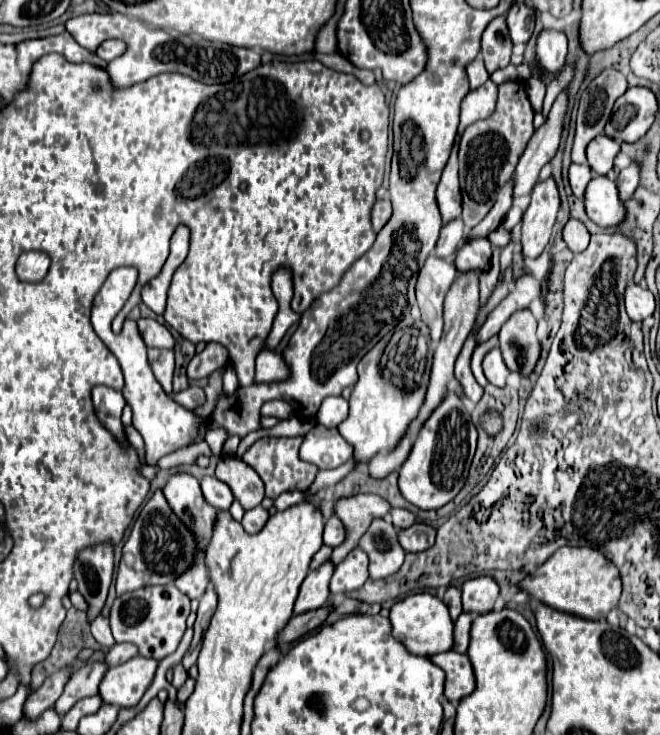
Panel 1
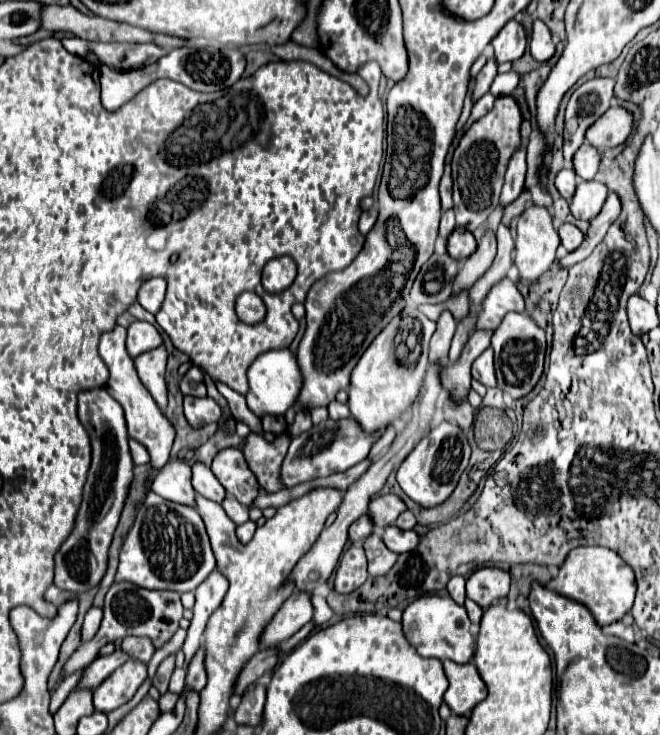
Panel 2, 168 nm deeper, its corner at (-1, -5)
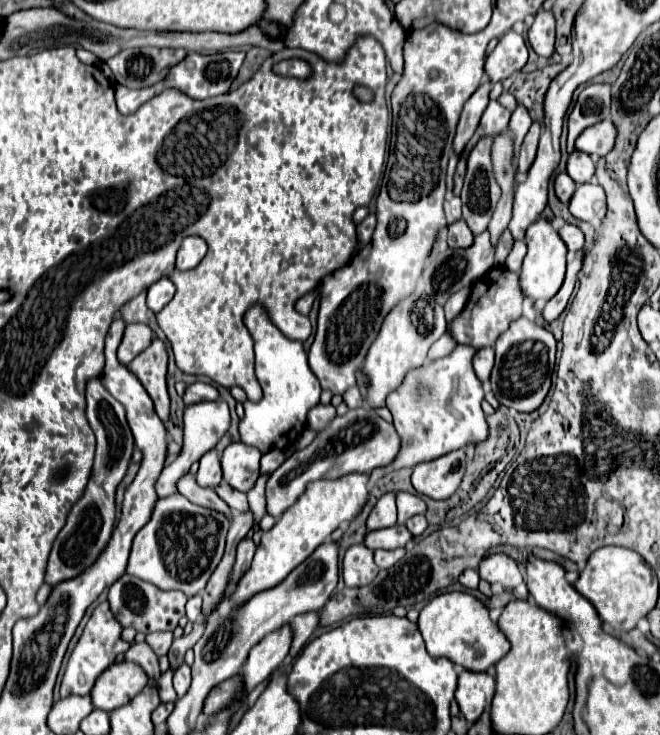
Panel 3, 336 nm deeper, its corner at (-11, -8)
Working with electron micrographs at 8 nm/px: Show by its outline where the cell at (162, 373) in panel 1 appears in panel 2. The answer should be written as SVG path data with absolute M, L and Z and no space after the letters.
M159 345L153 351L141 353L133 359L137 375L141 383L147 387L155 403L161 411L167 407L167 387L165 387L165 363L167 363L167 351L163 345Z

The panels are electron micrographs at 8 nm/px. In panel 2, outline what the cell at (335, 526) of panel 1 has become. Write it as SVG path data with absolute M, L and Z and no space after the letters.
M365 513L365 515L361 515L351 527L349 527L349 539L355 543L355 541L359 541L361 537L367 537L367 535L371 535L373 533L373 521L369 519L369 513Z

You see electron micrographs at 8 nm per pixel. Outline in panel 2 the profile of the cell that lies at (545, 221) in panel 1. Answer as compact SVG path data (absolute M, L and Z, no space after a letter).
M531 205L517 219L515 265L523 281L537 281L555 261L559 235L545 207Z

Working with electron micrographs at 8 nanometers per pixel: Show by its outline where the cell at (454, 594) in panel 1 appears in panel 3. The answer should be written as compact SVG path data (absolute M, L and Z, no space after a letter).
M465 570L461 576L459 576L459 582L463 588L467 590L477 590L477 584L479 584L479 574L475 570Z

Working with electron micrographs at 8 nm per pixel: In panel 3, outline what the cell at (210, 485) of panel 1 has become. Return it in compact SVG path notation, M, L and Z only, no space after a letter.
M209 450L207 454L201 456L199 460L199 472L197 472L197 482L199 486L205 488L217 488L221 484L221 464L219 456L215 450Z

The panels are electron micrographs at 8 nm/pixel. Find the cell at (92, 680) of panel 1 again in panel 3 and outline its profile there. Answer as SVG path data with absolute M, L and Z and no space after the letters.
M147 642L131 644L131 648L125 652L125 660L127 662L137 662L139 666L143 666L143 670L147 672L147 676L151 680L157 680L159 678L159 662L157 662L157 656L151 650L151 646L147 646Z

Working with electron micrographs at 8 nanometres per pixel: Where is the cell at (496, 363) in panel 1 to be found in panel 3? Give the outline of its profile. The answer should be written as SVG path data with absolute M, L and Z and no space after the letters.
M493 348L477 350L477 354L473 358L473 368L475 368L475 374L477 374L477 378L481 382L489 382L491 370L493 370L493 362L495 362L495 350Z

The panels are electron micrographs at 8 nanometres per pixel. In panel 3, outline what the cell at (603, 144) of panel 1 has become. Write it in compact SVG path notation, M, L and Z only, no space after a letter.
M575 150L575 152L569 156L569 162L567 162L567 174L569 174L577 184L591 182L591 178L595 176L595 162L591 160L589 154Z

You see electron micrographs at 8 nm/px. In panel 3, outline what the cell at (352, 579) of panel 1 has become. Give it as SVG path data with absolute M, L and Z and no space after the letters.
M365 544L351 546L345 552L343 558L343 580L349 588L367 586L375 576L379 574L379 568L373 562L373 550Z

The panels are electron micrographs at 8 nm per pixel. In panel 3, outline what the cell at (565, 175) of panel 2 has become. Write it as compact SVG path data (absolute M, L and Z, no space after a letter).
M567 172L557 174L557 178L555 178L555 192L557 192L557 198L559 198L561 202L567 204L567 202L571 200L575 188L577 188L577 184L571 180L571 176L569 176Z

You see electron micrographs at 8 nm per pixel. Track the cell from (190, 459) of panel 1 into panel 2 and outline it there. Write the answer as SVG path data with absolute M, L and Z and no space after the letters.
M130 438L129 447L135 465L144 465L149 463L149 454L143 445Z

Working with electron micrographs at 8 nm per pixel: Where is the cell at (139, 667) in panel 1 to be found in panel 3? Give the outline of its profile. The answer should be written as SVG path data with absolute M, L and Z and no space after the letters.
M135 662L111 664L95 682L91 690L93 706L113 712L129 704L147 684L145 670Z

